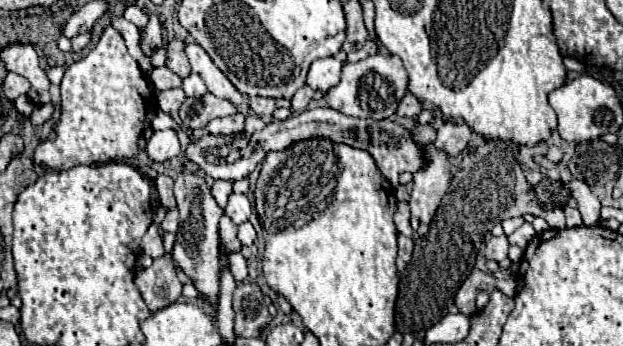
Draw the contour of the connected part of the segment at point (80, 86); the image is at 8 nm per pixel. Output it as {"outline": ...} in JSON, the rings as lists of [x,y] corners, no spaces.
{"outline":[[[108,27],[98,45],[80,61],[72,63],[62,79],[62,119],[56,139],[40,141],[34,149],[34,163],[66,171],[78,165],[126,161],[140,153],[138,139],[156,115],[156,95],[148,75],[128,55],[120,31]]]}

